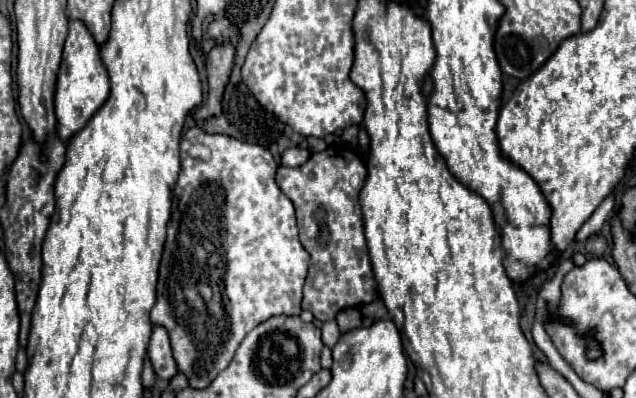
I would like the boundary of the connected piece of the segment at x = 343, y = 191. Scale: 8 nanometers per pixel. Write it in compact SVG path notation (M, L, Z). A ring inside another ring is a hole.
M333 150L311 156L299 168L279 166L277 170L277 186L295 206L299 238L311 256L301 308L311 310L313 316L323 322L333 320L343 308L371 302L377 294L377 284L371 284L375 278L371 272L363 214L359 208L359 190L365 176L367 168L357 152L337 154Z

